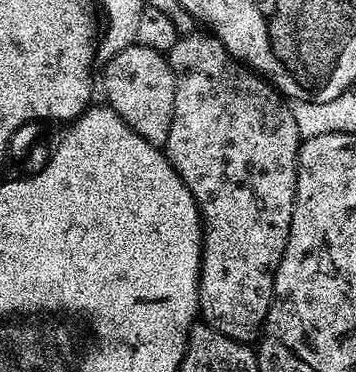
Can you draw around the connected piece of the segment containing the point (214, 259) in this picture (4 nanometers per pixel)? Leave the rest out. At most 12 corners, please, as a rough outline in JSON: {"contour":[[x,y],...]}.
{"contour":[[179,36],[165,153],[203,223],[199,314],[260,337],[301,141],[266,78]]}

